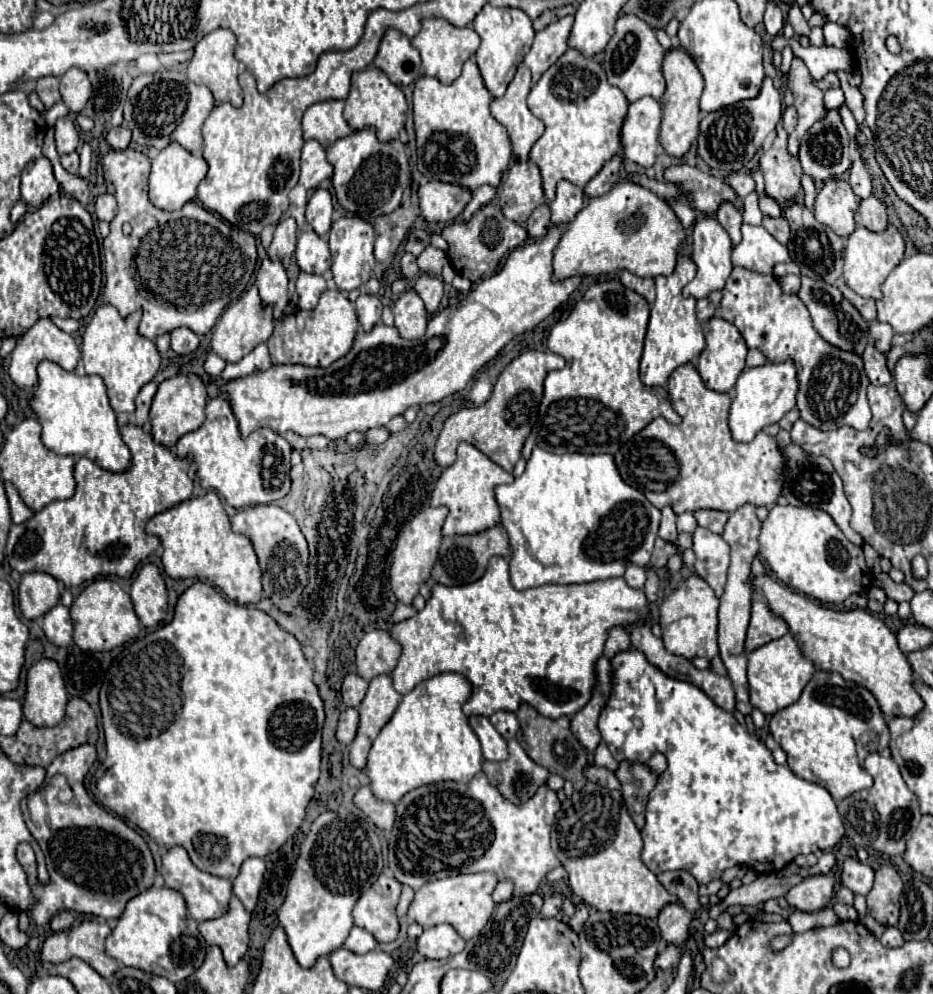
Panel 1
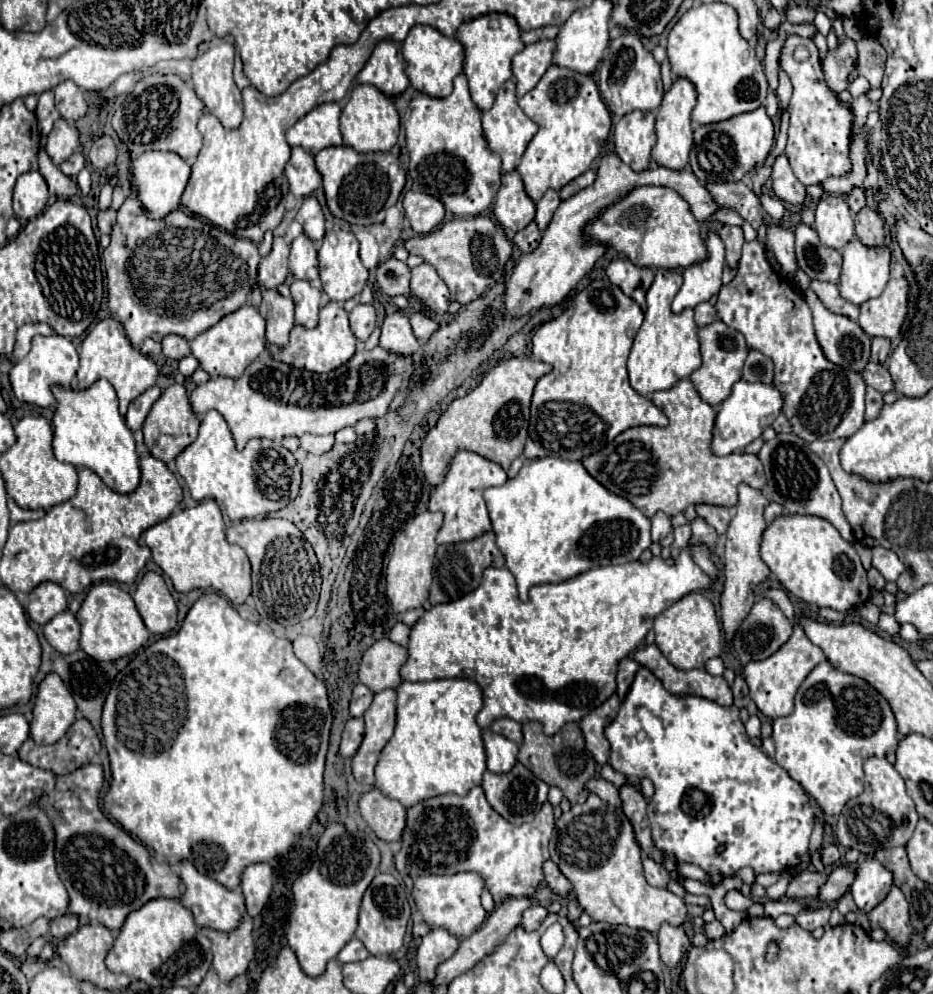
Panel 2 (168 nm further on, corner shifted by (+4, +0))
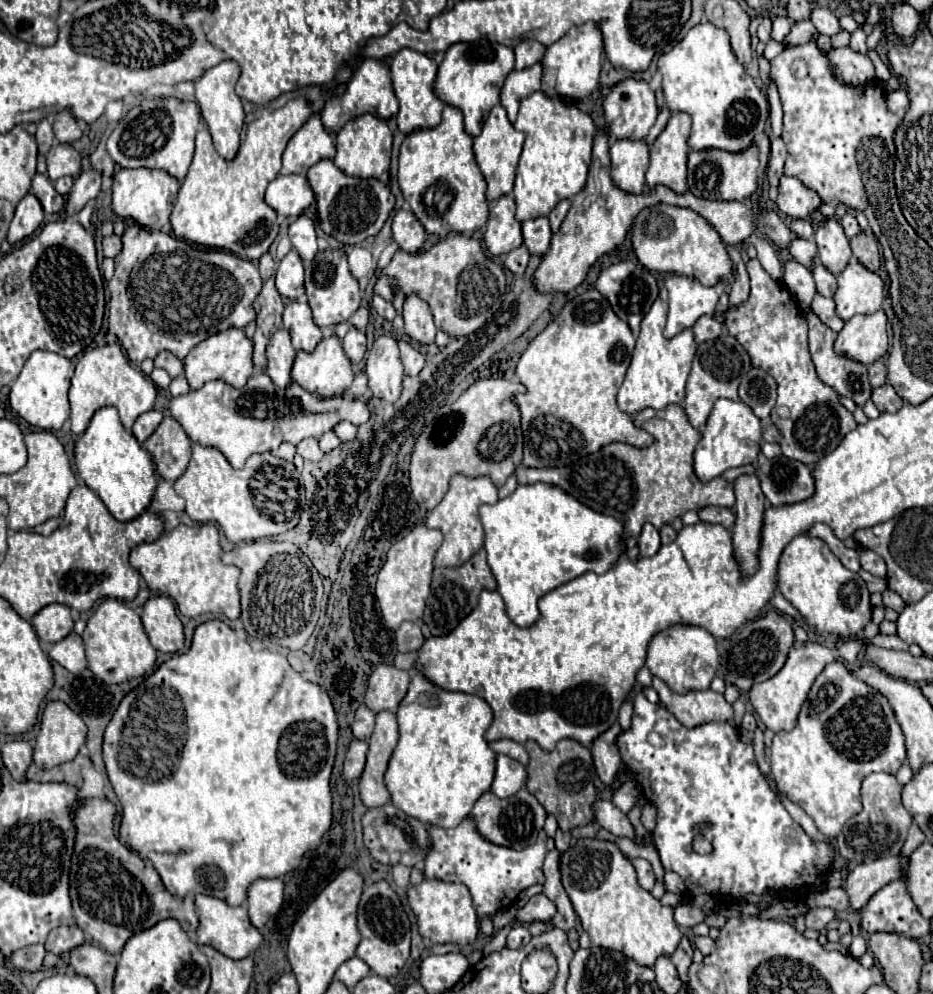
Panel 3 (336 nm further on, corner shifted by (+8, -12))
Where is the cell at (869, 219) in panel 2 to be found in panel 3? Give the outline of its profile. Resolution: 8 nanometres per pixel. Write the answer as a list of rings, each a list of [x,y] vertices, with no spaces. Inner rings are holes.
[[[859,232],[855,238],[851,238],[851,248],[853,248],[853,256],[869,270],[877,272],[881,258],[879,258],[879,244],[875,240],[875,236],[867,234],[867,232]]]

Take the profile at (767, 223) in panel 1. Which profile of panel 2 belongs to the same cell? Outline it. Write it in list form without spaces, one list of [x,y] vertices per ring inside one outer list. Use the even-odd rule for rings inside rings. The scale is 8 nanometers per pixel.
[[[769,226],[765,246],[777,256],[777,262],[781,264],[781,272],[787,278],[795,278],[795,272],[799,268],[795,258],[795,234],[781,226]]]

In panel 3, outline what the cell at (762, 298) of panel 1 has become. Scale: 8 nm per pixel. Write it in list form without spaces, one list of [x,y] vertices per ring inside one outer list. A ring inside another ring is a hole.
[[[757,258],[747,262],[747,272],[751,278],[749,300],[735,308],[727,308],[723,314],[723,326],[747,350],[751,364],[763,368],[777,380],[777,402],[771,410],[771,422],[777,426],[789,446],[781,448],[783,454],[813,466],[831,454],[857,426],[857,422],[853,414],[839,402],[839,394],[817,378],[807,346],[807,322],[799,304],[795,304],[795,298],[781,282],[773,280],[761,268]]]

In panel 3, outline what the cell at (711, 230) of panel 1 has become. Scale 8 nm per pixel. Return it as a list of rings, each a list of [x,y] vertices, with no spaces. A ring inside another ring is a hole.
[[[669,274],[663,284],[669,290],[669,318],[665,326],[667,338],[691,328],[699,316],[713,316],[717,300],[725,292],[723,280],[715,286],[703,286],[695,278],[677,274]]]

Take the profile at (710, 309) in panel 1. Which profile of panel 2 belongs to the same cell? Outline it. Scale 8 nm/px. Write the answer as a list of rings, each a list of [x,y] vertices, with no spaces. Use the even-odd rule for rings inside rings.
[[[703,302],[703,304],[699,304],[695,308],[695,322],[697,322],[697,326],[707,326],[707,324],[711,324],[715,320],[717,320],[717,312],[715,312],[715,308],[709,302]]]

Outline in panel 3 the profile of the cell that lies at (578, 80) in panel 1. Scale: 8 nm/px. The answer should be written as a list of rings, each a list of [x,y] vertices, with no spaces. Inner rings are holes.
[[[541,90],[521,100],[519,116],[513,126],[527,134],[513,188],[517,220],[523,222],[547,216],[559,200],[573,198],[585,186],[597,126],[595,120],[575,102],[561,96],[547,96]]]

